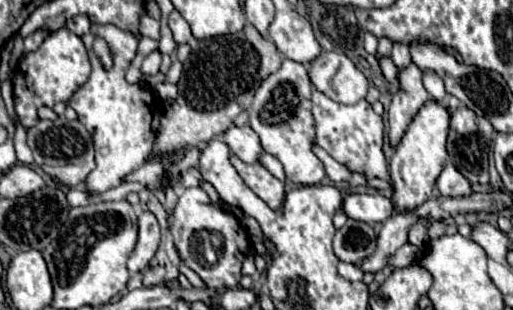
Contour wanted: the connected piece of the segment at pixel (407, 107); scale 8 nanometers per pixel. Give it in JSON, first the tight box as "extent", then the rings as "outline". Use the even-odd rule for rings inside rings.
{"extent":[388,65,430,147],"outline":[[[418,65],[402,69],[398,77],[402,91],[394,95],[392,105],[388,109],[388,139],[392,147],[400,143],[420,107],[430,101],[430,95],[422,85],[422,69]]]}

